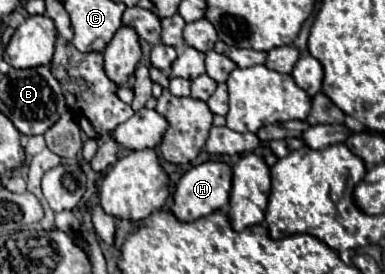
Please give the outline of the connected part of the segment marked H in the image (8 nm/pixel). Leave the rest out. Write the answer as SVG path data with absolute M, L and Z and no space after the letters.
M207 161L193 169L189 169L177 183L175 195L173 195L173 207L171 213L183 221L193 223L199 217L211 215L219 209L225 209L229 203L229 191L231 191L231 167L221 161Z

